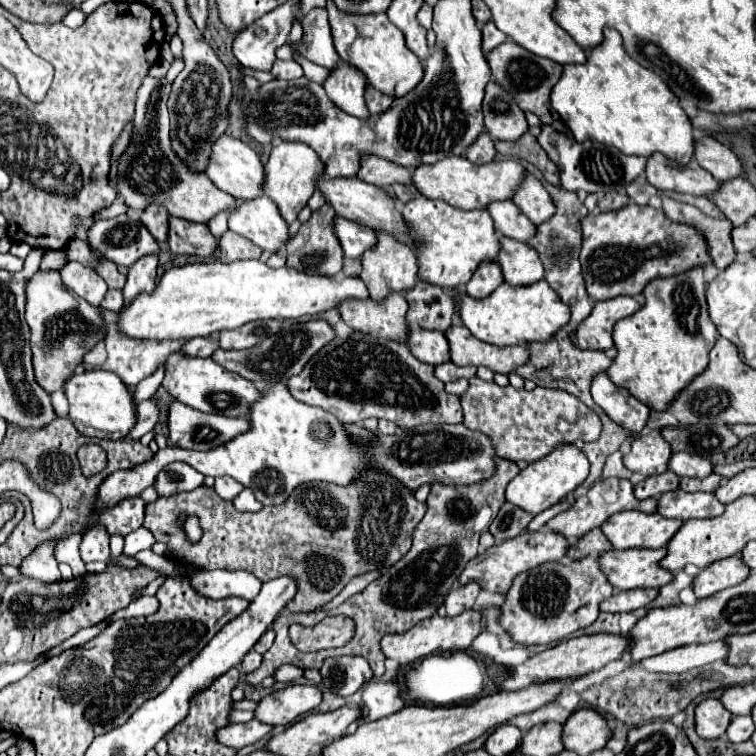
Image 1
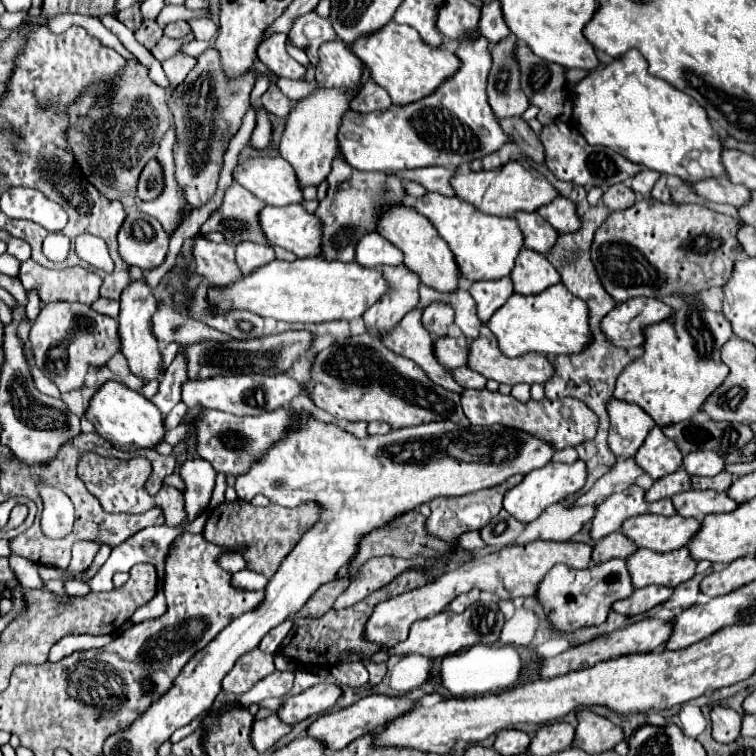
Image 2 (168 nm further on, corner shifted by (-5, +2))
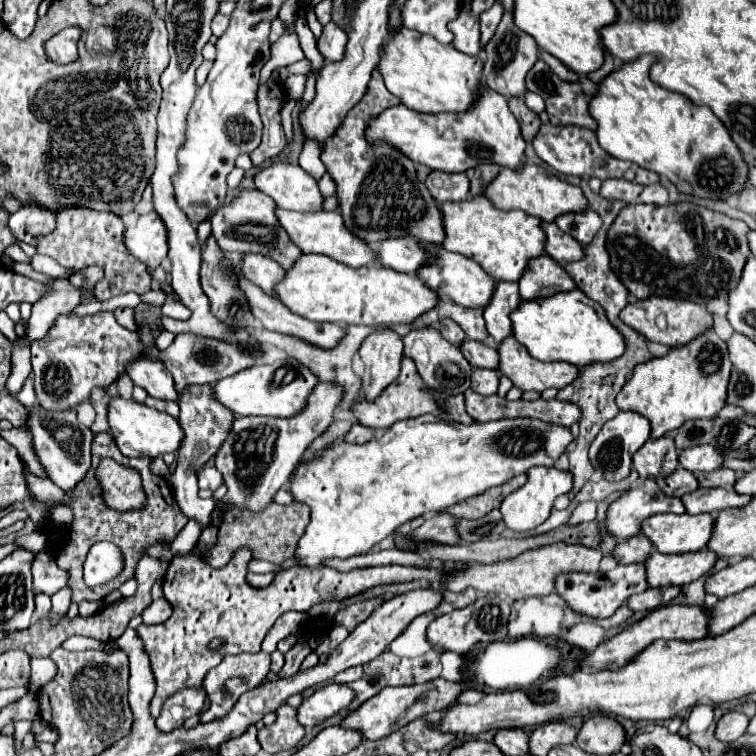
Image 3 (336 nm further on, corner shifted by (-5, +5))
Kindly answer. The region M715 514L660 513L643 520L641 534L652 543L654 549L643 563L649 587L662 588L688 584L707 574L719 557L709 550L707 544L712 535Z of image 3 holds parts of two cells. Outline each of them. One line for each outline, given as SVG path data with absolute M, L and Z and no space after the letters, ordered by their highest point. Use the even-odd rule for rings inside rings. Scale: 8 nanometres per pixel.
M660 513L643 520L644 534L655 549L664 554L684 554L707 547L715 514Z
M708 547L676 555L664 554L654 548L643 566L649 587L681 587L707 574L718 559Z

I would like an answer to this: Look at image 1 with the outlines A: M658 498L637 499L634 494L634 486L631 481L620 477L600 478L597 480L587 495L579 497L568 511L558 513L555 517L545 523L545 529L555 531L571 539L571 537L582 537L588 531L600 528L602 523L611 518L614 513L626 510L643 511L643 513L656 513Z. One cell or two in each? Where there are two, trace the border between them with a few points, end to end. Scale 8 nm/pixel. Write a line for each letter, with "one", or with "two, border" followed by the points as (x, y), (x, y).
A: one

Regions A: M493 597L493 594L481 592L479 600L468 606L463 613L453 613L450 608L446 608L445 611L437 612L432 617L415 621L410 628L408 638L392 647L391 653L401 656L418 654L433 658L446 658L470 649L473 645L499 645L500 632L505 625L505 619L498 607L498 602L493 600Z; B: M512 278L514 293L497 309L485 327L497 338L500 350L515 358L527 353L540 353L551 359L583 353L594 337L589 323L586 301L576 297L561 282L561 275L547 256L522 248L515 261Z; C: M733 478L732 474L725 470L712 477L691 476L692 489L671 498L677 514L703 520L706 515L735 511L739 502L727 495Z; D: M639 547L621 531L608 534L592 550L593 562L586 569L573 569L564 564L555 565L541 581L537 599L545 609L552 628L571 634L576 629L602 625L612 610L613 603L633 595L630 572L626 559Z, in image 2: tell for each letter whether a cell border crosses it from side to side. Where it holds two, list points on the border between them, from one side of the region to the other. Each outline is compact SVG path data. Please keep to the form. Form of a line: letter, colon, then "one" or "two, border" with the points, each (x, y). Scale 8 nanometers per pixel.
A: one
B: two, border (561, 282), (551, 284), (535, 294), (515, 292)
C: two, border (692, 489), (713, 489), (726, 492)
D: two, border (625, 560), (614, 557), (603, 562), (592, 563)

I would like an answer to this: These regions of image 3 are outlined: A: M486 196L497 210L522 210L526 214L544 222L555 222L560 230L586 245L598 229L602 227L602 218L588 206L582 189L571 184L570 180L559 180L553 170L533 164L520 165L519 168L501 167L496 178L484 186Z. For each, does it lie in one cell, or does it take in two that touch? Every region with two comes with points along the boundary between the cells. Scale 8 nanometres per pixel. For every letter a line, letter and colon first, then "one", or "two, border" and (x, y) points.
A: two, border (588, 207), (576, 212), (561, 213), (555, 221)

